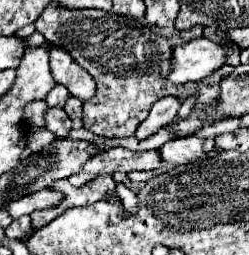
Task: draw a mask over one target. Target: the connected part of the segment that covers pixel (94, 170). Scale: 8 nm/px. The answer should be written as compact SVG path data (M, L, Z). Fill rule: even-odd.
M111 148L105 152L99 152L91 160L83 164L83 168L77 174L71 174L67 180L75 186L81 188L95 180L97 176L103 174L115 174L115 172L133 172L133 170L143 170L143 172L155 172L159 168L165 168L165 162L159 156L159 150L149 150L149 152L131 152L125 148Z

